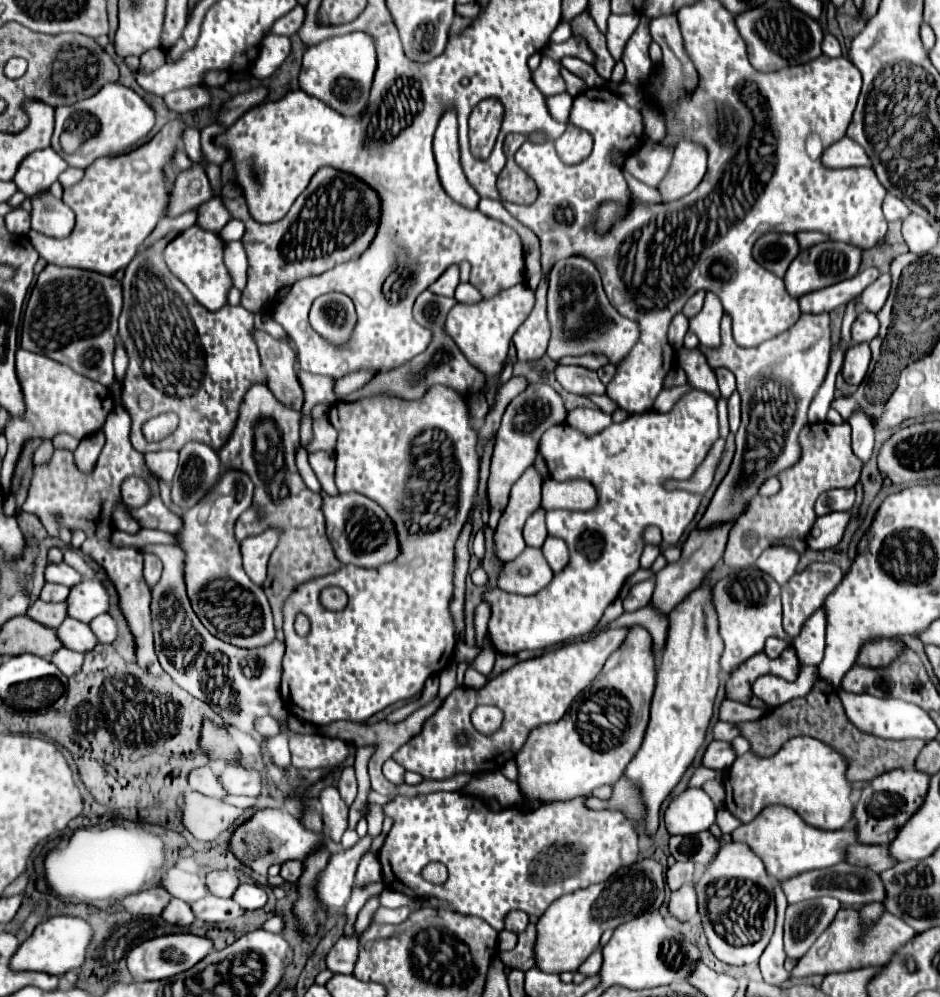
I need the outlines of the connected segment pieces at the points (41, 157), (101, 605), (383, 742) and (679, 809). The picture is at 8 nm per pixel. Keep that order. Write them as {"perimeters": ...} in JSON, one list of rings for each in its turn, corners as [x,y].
{"perimeters":[[[[52,148],[42,152],[32,152],[18,168],[14,182],[20,192],[26,196],[34,196],[40,190],[50,188],[58,176],[68,168],[68,164],[58,156]]],[[[84,580],[70,590],[68,596],[68,616],[80,622],[90,622],[94,616],[108,614],[110,594],[106,586],[98,580]]],[[[436,696],[432,702],[428,702],[426,706],[418,708],[418,710],[416,710],[414,714],[410,714],[404,722],[398,722],[398,724],[386,724],[386,722],[378,722],[378,724],[362,724],[362,722],[332,722],[332,724],[328,724],[328,726],[322,726],[322,728],[320,728],[320,734],[326,734],[326,736],[330,734],[330,736],[334,736],[334,738],[340,738],[340,736],[342,736],[344,742],[348,742],[348,744],[356,744],[356,746],[368,746],[368,744],[376,744],[376,746],[378,746],[376,752],[374,752],[374,756],[372,756],[370,762],[368,762],[368,774],[370,774],[372,790],[376,790],[378,794],[390,796],[390,794],[420,794],[420,792],[430,792],[430,786],[422,786],[422,784],[418,784],[418,786],[402,784],[402,788],[396,788],[394,784],[390,784],[390,782],[384,777],[382,766],[386,760],[392,757],[394,752],[396,752],[402,744],[406,744],[410,738],[416,736],[418,730],[422,730],[422,724],[424,724],[424,722],[432,716],[441,705],[442,700]]],[[[688,788],[676,796],[664,814],[666,830],[670,834],[694,834],[708,830],[716,820],[716,806],[702,788]]]]}

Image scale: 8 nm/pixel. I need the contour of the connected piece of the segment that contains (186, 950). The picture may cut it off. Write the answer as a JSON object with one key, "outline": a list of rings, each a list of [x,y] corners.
{"outline":[[[170,934],[170,936],[146,940],[140,946],[136,946],[126,958],[126,964],[134,980],[162,980],[162,978],[170,978],[192,968],[210,950],[212,950],[212,942],[208,938],[200,938],[194,934]]]}

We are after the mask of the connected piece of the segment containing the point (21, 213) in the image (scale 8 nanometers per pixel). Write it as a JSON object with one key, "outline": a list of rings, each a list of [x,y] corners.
{"outline":[[[24,208],[12,210],[4,220],[6,220],[6,228],[14,234],[28,234],[30,232],[30,214]]]}

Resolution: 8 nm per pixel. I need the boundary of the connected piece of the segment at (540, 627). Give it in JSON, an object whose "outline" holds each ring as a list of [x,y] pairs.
{"outline":[[[694,390],[686,394],[670,412],[662,414],[656,410],[630,414],[624,422],[612,424],[610,428],[586,436],[568,424],[558,424],[544,432],[540,440],[542,456],[548,464],[550,476],[556,482],[566,480],[588,480],[594,484],[598,492],[598,506],[590,512],[572,512],[572,510],[548,510],[546,512],[546,528],[548,534],[562,538],[570,548],[570,562],[568,566],[554,574],[554,580],[534,598],[518,596],[510,592],[502,592],[500,588],[492,588],[484,594],[484,600],[492,604],[492,616],[488,622],[488,630],[492,636],[492,644],[500,654],[516,654],[520,650],[538,650],[546,648],[554,642],[562,642],[580,634],[590,632],[602,618],[604,610],[618,598],[618,592],[628,576],[632,576],[640,568],[640,554],[642,554],[642,540],[640,534],[646,526],[658,526],[662,530],[664,542],[674,546],[680,536],[684,534],[686,526],[692,522],[702,494],[692,494],[686,490],[666,492],[662,482],[666,478],[674,480],[688,480],[694,474],[694,468],[702,464],[706,452],[714,446],[720,438],[718,432],[718,412],[716,400],[708,392]]]}

